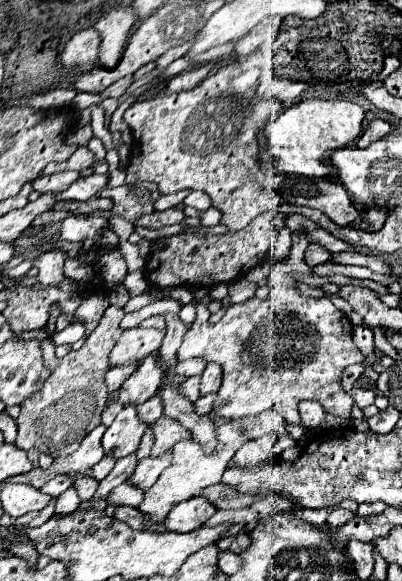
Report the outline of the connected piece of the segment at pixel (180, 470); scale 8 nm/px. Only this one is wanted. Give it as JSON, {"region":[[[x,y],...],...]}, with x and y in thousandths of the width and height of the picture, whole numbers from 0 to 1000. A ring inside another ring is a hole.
{"region":[[[562,725],[542,735],[542,749],[547,749],[547,766],[542,766],[542,776],[527,780],[522,787],[507,783],[498,762],[488,762],[483,756],[468,756],[468,759],[443,759],[433,769],[428,769],[428,800],[418,807],[408,807],[408,814],[398,818],[398,824],[388,828],[388,835],[378,835],[373,842],[358,845],[358,859],[353,866],[343,869],[343,876],[373,890],[378,904],[383,900],[408,900],[413,886],[423,883],[428,873],[438,873],[443,866],[483,855],[488,849],[498,849],[498,842],[507,838],[522,838],[522,835],[537,835],[547,831],[547,821],[557,814],[557,807],[567,804],[572,790],[582,787],[587,773],[597,773],[597,766],[612,759],[607,745],[602,745],[602,731],[592,725]]]}

